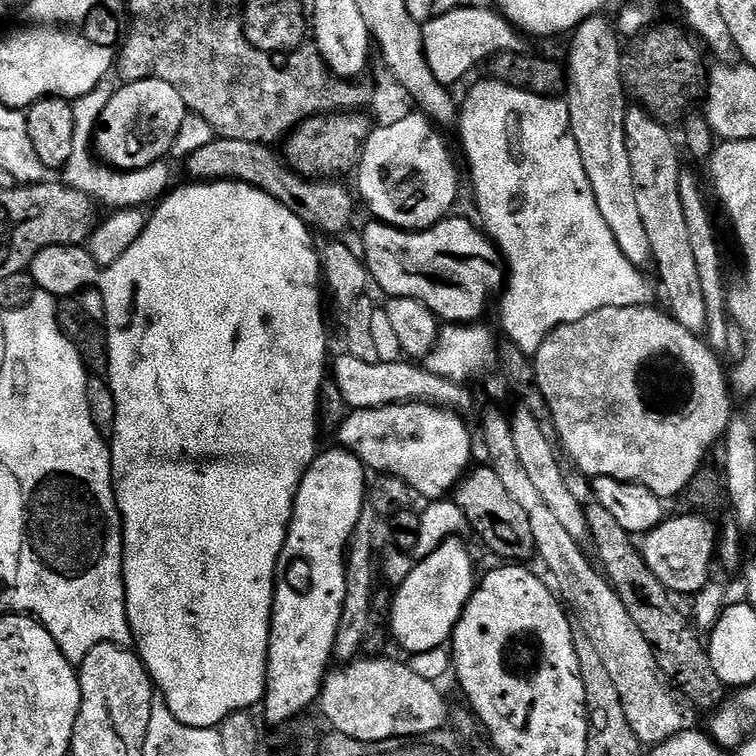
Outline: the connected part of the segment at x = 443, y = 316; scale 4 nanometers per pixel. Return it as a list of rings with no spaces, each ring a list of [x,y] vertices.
[[[445,218],[433,228],[425,228],[418,232],[410,232],[403,228],[393,228],[390,224],[381,224],[372,222],[372,225],[364,232],[364,250],[362,249],[362,259],[367,265],[368,275],[374,281],[374,284],[385,292],[385,297],[410,298],[422,302],[437,318],[444,322],[452,322],[448,320],[476,320],[484,312],[484,307],[488,304],[488,295],[491,292],[499,293],[506,284],[506,264],[500,255],[500,249],[496,247],[493,241],[489,240],[487,235],[475,223],[471,224],[468,220],[452,220],[453,218]]]

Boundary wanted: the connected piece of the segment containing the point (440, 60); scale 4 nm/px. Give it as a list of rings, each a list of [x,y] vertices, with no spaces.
[[[454,8],[434,15],[423,25],[424,60],[428,63],[428,71],[438,78],[440,84],[453,86],[467,72],[474,71],[484,59],[485,63],[491,57],[501,56],[503,52],[525,51],[525,37],[499,11],[489,8]]]

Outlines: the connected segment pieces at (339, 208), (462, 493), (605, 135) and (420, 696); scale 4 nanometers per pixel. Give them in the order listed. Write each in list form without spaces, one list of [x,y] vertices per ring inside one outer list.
[[[215,138],[206,146],[199,147],[186,159],[188,172],[193,181],[211,182],[214,180],[233,180],[246,186],[254,186],[262,190],[262,194],[270,194],[274,202],[286,206],[290,214],[294,214],[309,229],[317,233],[329,232],[329,237],[336,238],[352,224],[356,216],[357,197],[350,189],[336,178],[326,180],[310,180],[299,176],[275,147],[258,142],[242,142],[238,138]]]
[[[490,466],[483,467],[471,469],[460,481],[454,490],[454,503],[462,510],[480,508],[480,504],[484,504],[484,508],[492,508],[492,504],[496,504],[496,520],[488,520],[488,516],[476,516],[476,527],[472,532],[478,534],[481,542],[486,546],[484,548],[499,557],[501,561],[528,562],[528,559],[533,559],[537,553],[527,513],[503,488],[498,474],[495,474]]]
[[[597,14],[589,20],[583,20],[570,36],[572,45],[568,48],[566,63],[566,103],[570,110],[570,130],[578,146],[578,154],[582,154],[582,166],[586,170],[590,190],[594,192],[606,226],[610,226],[610,234],[614,234],[614,242],[618,242],[622,254],[630,263],[644,266],[644,263],[652,260],[652,251],[650,238],[646,238],[646,226],[642,226],[642,218],[638,214],[638,198],[634,198],[634,174],[630,174],[630,154],[626,150],[624,114],[630,104],[626,99],[622,78],[622,42],[615,23],[606,17]]]
[[[357,658],[324,677],[318,708],[324,711],[332,732],[341,732],[358,742],[382,742],[399,736],[424,736],[447,725],[448,704],[436,689],[439,687],[414,674],[407,663],[388,659]]]

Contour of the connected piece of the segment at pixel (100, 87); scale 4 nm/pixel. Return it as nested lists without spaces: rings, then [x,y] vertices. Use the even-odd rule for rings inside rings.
[[[108,78],[98,81],[90,90],[90,94],[79,96],[72,104],[74,110],[74,154],[70,154],[72,168],[64,168],[62,172],[72,176],[72,180],[67,184],[69,188],[76,188],[86,195],[89,192],[100,192],[100,196],[108,196],[116,200],[116,210],[119,210],[128,208],[128,196],[140,196],[140,200],[144,201],[144,196],[152,196],[152,192],[148,192],[148,184],[144,184],[144,176],[136,176],[136,180],[128,180],[125,172],[105,166],[98,162],[94,155],[96,125],[100,122],[102,110],[106,110],[106,105],[117,89],[117,85],[111,84],[110,81],[111,79]],[[128,184],[136,184],[136,188],[128,188]]]

